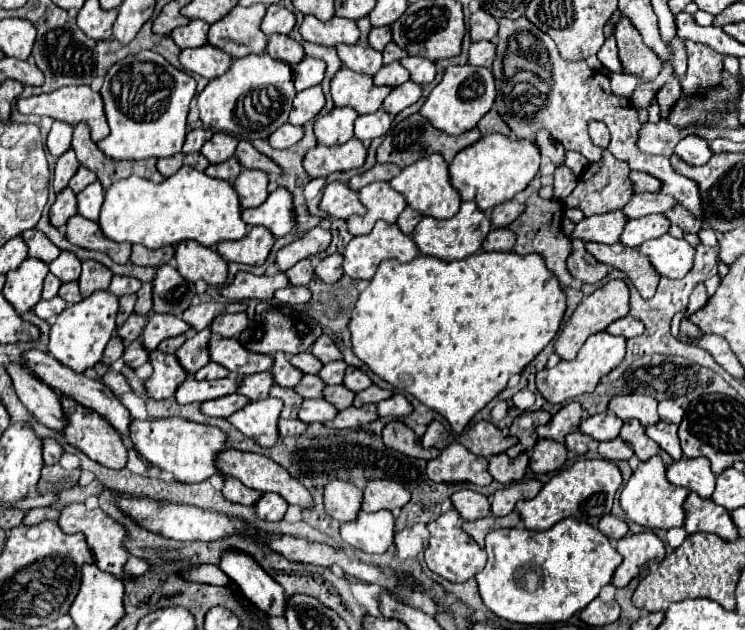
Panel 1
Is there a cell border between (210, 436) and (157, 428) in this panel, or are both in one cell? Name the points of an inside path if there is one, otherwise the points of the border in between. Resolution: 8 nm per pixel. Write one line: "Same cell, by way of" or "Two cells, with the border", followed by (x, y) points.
Same cell, by way of (175, 427)

